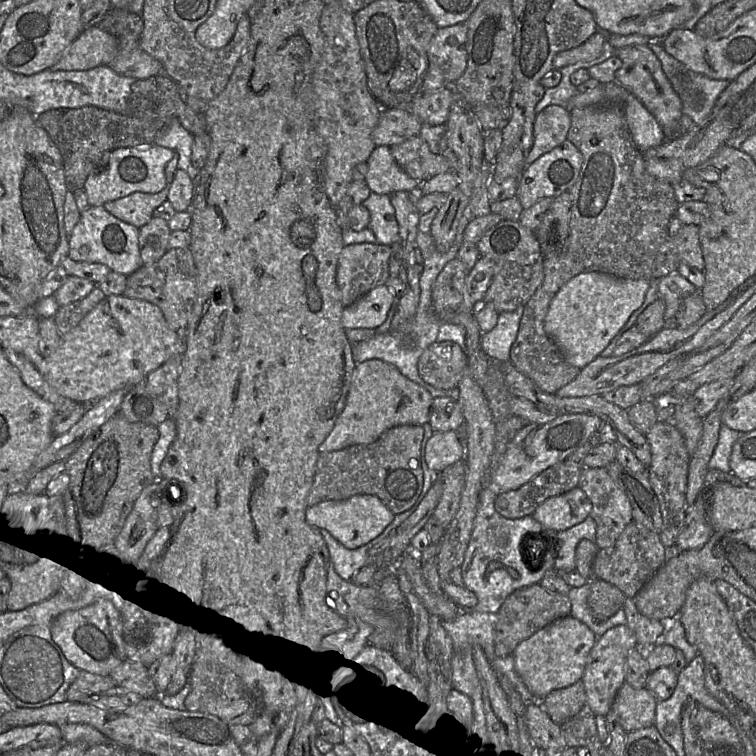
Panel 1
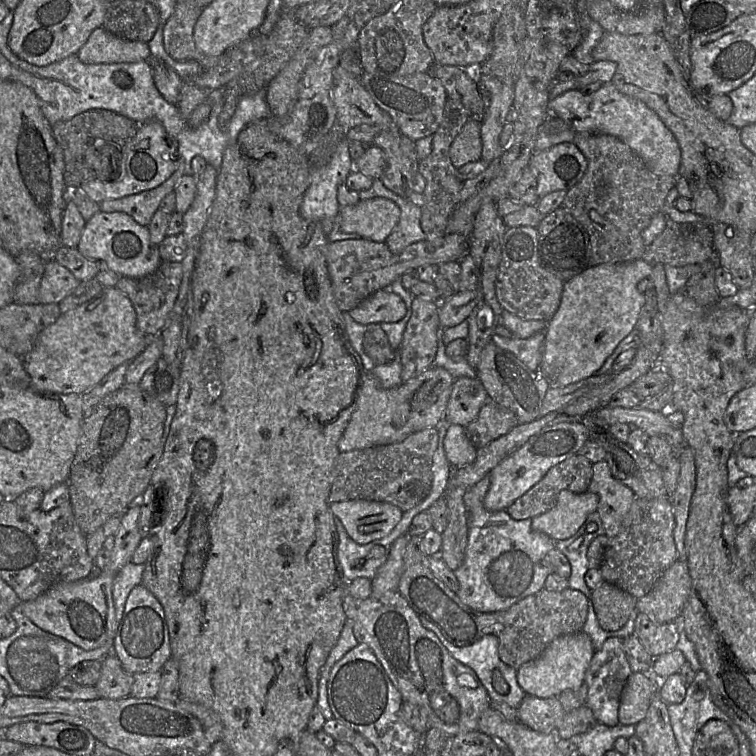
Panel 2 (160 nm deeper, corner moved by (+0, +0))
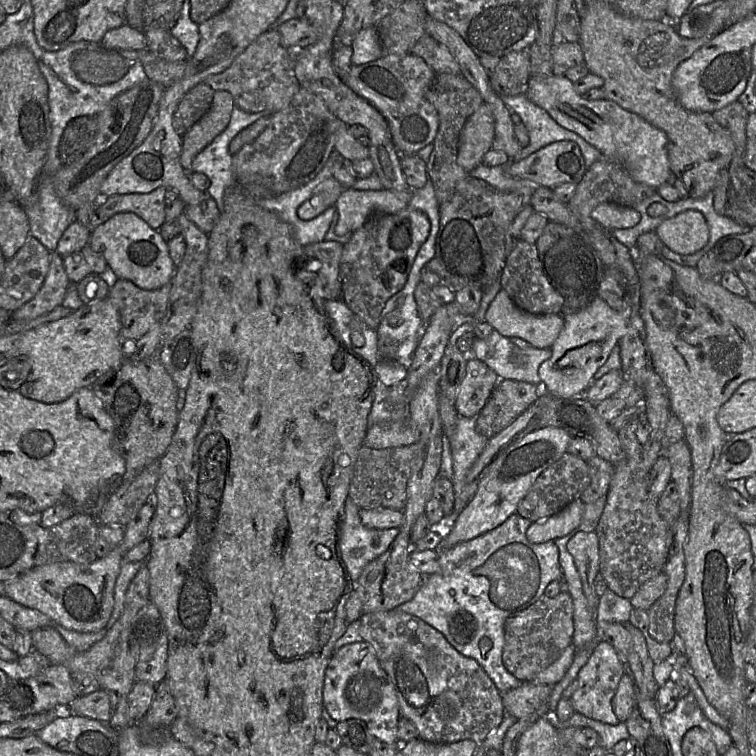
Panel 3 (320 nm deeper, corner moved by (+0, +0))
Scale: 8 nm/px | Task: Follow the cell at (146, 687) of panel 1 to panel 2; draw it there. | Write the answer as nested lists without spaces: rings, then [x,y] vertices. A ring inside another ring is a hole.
[[[115,654],[102,659],[101,675],[94,686],[100,698],[117,700],[130,696],[133,675],[122,666]]]

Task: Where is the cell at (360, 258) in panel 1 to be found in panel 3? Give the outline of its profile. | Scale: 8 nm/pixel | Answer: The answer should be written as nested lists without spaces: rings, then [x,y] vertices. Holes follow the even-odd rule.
[[[321,241],[304,246],[308,258],[316,258],[319,271],[316,273],[317,294],[324,300],[337,300],[342,297],[340,278],[340,258],[343,244],[336,241]]]

